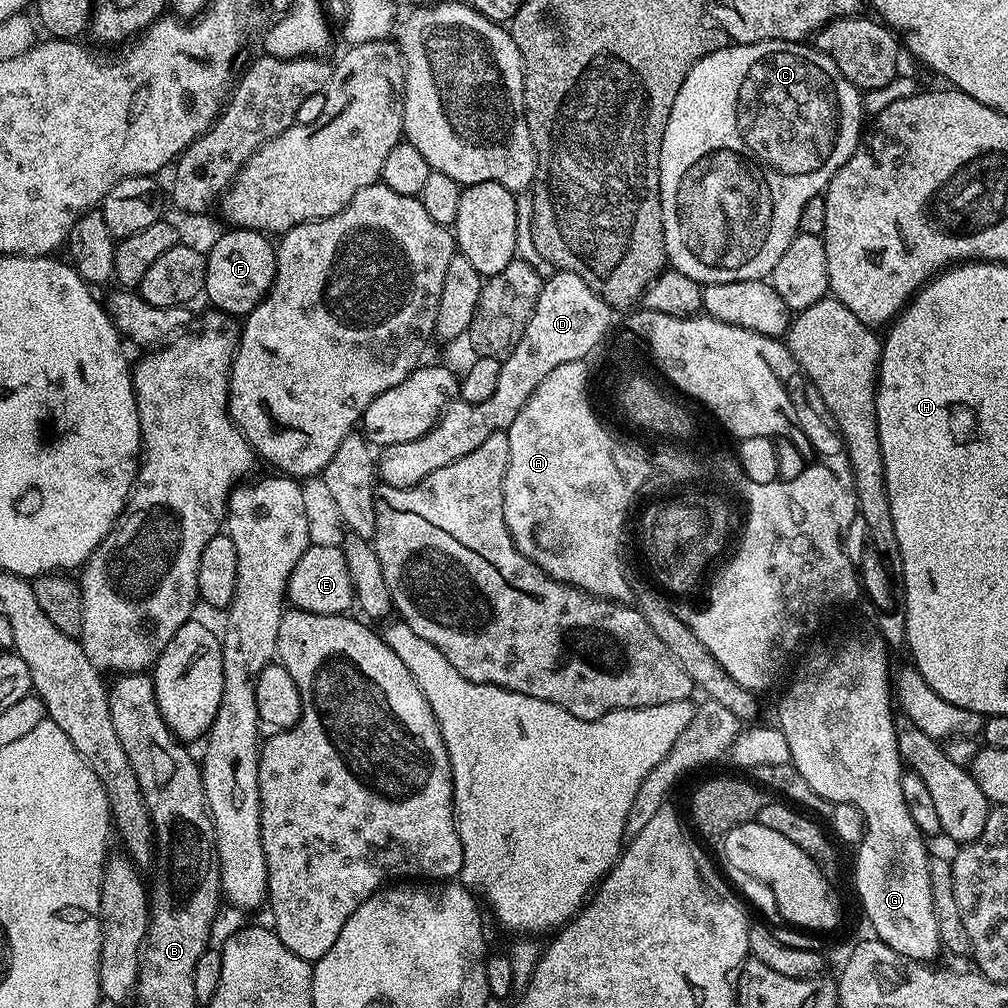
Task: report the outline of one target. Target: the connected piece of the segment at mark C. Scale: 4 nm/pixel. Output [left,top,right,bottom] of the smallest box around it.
[660,40,864,286]

